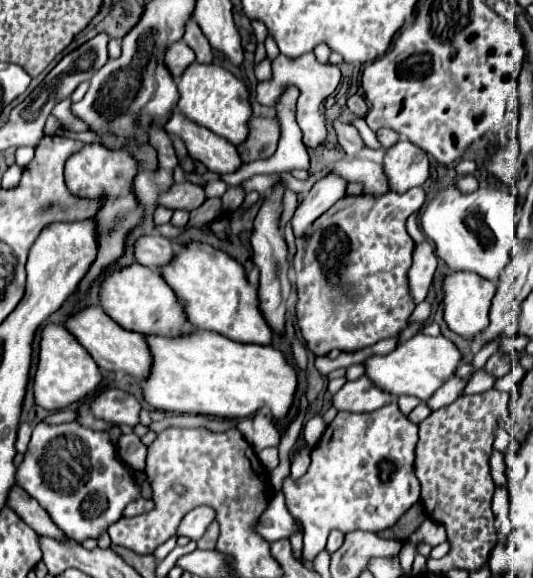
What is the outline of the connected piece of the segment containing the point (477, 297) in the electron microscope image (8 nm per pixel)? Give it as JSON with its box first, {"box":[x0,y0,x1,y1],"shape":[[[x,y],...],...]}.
{"box":[443,270,495,338],"shape":[[[449,270],[443,278],[443,318],[447,326],[463,338],[475,338],[489,326],[489,306],[495,294],[495,284],[473,274]]]}

